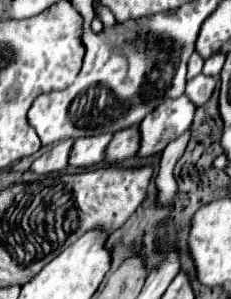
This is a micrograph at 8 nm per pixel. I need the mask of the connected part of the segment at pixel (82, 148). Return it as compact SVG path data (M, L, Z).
M103 132L97 136L87 136L87 138L79 138L73 144L71 156L69 156L69 164L71 166L95 166L99 162L105 160L105 150L107 144L111 142L113 134L111 132Z

